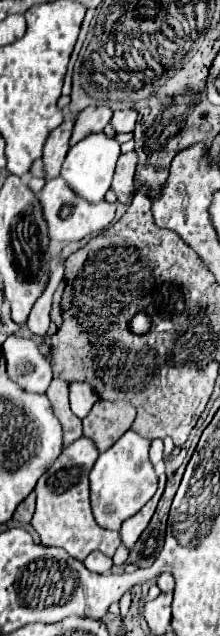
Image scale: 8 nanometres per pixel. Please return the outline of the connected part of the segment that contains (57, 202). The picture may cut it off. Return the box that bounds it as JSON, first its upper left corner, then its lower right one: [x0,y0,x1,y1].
[38,177,116,243]

